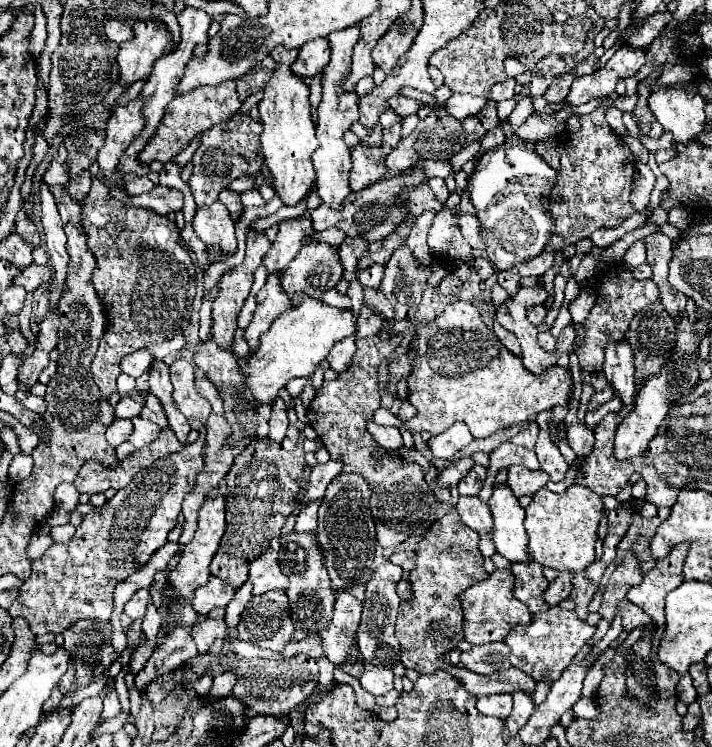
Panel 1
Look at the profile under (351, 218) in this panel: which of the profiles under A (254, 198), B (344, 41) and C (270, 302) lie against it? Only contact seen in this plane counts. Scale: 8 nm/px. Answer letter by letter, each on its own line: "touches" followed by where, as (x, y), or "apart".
A: apart
B: touches (341, 203)
C: apart

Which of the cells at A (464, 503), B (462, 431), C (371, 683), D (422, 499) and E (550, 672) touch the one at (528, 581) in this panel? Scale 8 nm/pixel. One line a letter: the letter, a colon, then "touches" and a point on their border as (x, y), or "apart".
A: apart
B: apart
C: apart
D: apart
E: touches (541, 611)

